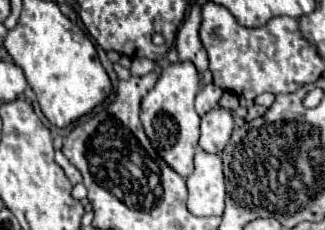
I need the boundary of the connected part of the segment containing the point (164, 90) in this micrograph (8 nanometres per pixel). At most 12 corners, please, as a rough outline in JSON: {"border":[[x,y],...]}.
{"border":[[190,62],[170,64],[142,98],[140,122],[182,178],[200,136]]}

